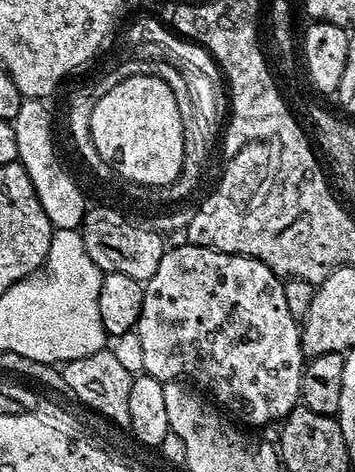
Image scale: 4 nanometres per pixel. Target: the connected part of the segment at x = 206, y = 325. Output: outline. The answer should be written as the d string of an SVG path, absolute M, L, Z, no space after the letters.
M187 242L181 244L181 248L169 247L165 251L158 270L144 284L142 314L134 329L142 344L143 371L161 382L181 378L191 382L241 425L275 425L283 421L301 403L300 383L306 357L300 345L301 325L290 306L286 306L281 277L261 260L249 256L215 252L213 248L199 248Z

